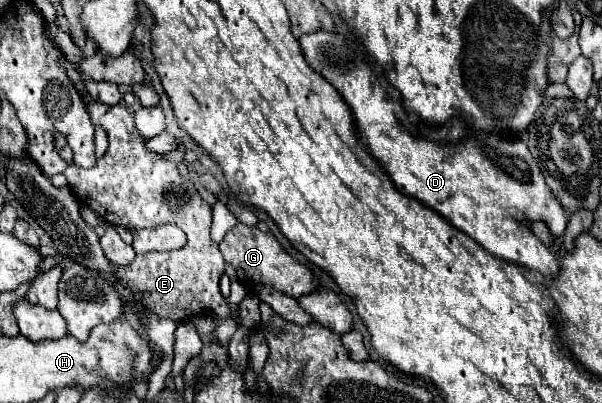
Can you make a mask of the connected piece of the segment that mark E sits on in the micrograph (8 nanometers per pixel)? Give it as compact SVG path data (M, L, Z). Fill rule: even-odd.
M62 58L62 66L66 68L78 92L86 98L92 122L104 126L108 132L108 150L96 162L96 166L88 170L78 168L78 178L68 178L72 192L78 194L78 200L84 206L92 208L112 224L122 224L126 228L154 228L158 224L170 222L178 224L188 236L186 246L178 252L150 252L148 256L136 256L132 264L117 268L118 280L128 288L142 292L142 302L154 314L166 316L174 322L184 322L202 312L214 314L222 320L230 318L230 308L218 286L226 262L218 250L218 244L210 240L210 204L198 194L198 190L182 180L180 170L172 160L146 148L146 142L134 128L134 112L122 104L108 108L104 104L92 102L76 68L66 58Z

